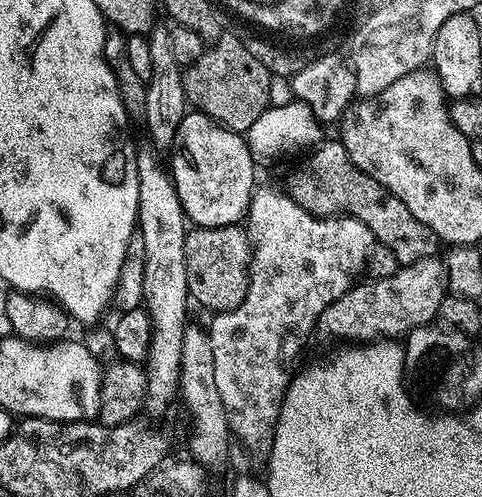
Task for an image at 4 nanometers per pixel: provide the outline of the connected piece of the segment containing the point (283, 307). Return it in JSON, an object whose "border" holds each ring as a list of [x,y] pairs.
{"border":[[[256,187],[251,194],[251,205],[245,213],[245,231],[251,246],[251,263],[247,273],[247,293],[237,307],[231,308],[228,312],[218,313],[214,317],[215,321],[209,324],[209,335],[213,346],[213,375],[217,382],[217,394],[221,394],[221,402],[227,411],[227,425],[231,428],[231,435],[238,443],[240,440],[249,451],[267,454],[270,453],[271,443],[275,440],[275,427],[279,421],[279,408],[283,405],[283,395],[287,392],[288,384],[291,383],[292,373],[287,372],[287,367],[298,358],[299,351],[306,346],[311,332],[313,336],[319,323],[319,315],[325,310],[325,306],[337,302],[337,298],[341,298],[341,294],[348,292],[353,283],[351,275],[359,267],[362,269],[368,263],[368,256],[371,255],[373,249],[373,237],[369,226],[365,226],[365,222],[361,222],[357,218],[342,214],[316,214],[302,208],[293,199],[290,191],[283,189],[282,192],[279,188],[259,187]]]}

